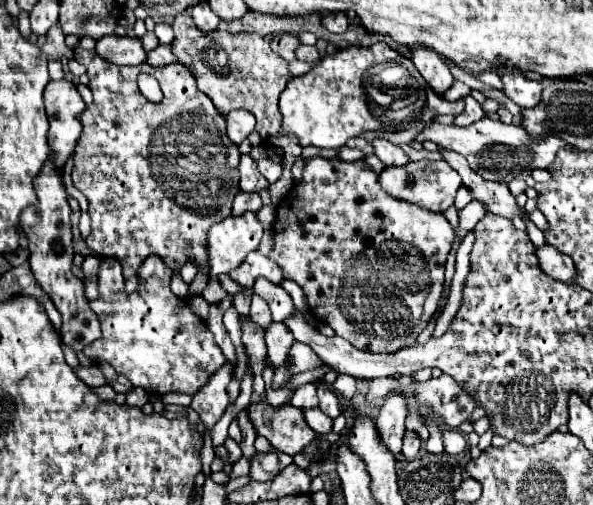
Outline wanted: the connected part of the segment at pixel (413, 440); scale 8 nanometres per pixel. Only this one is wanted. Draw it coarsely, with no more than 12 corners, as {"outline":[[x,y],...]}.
{"outline":[[412,431],[405,433],[402,453],[407,461],[417,456],[421,439]]}

